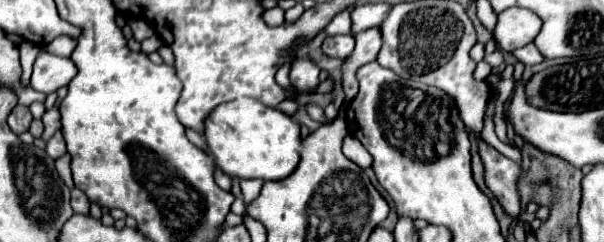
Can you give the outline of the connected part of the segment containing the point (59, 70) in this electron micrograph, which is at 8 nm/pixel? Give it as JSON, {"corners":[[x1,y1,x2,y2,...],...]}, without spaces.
{"corners":[[40,52,34,62,30,84,34,90,50,94,62,86,68,86,76,76,76,64,70,58]]}

